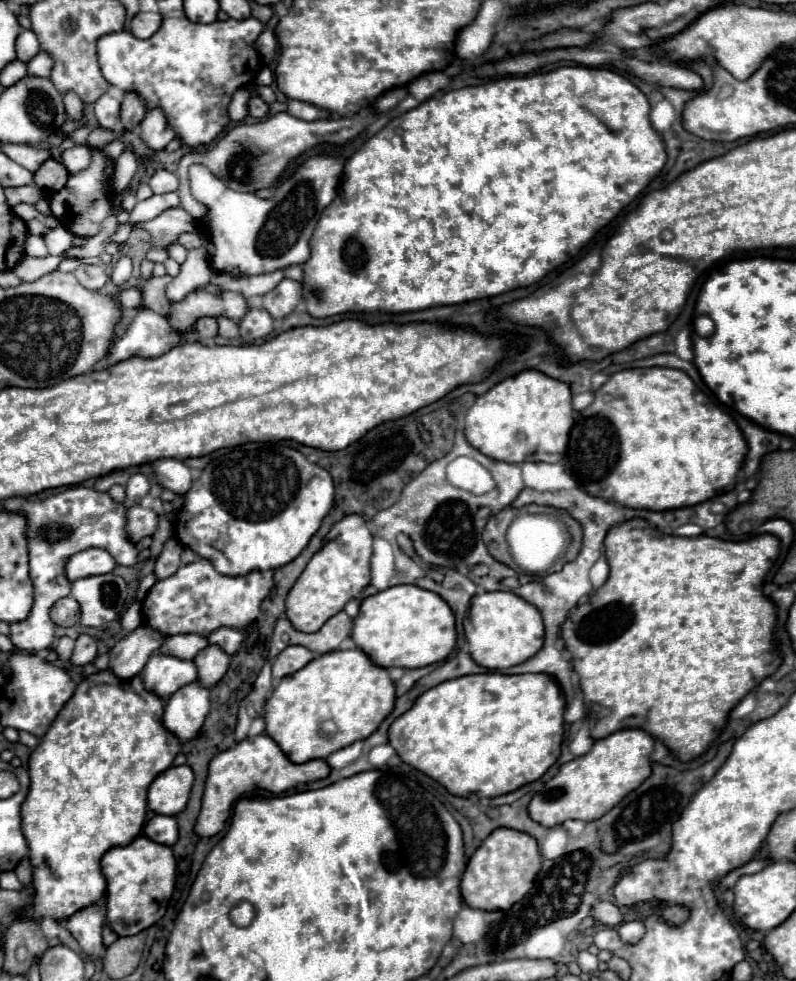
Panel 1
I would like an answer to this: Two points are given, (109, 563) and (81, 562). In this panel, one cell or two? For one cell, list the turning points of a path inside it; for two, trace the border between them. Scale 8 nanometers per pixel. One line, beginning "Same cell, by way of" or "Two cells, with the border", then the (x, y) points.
Same cell, by way of (95, 567)

